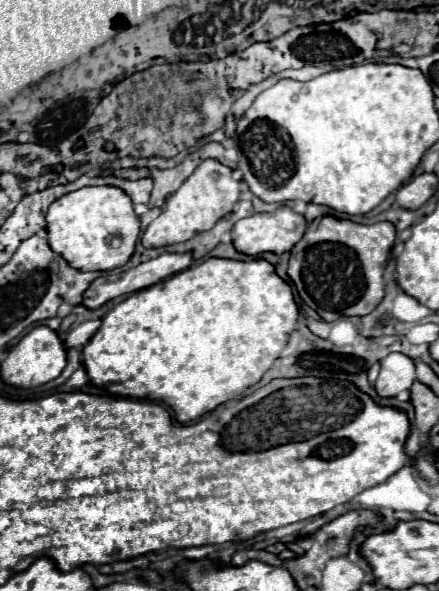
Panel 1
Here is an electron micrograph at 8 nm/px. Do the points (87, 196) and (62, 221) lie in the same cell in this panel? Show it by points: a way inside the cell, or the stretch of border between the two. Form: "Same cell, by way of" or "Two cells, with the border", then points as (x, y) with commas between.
Same cell, by way of (74, 211)

